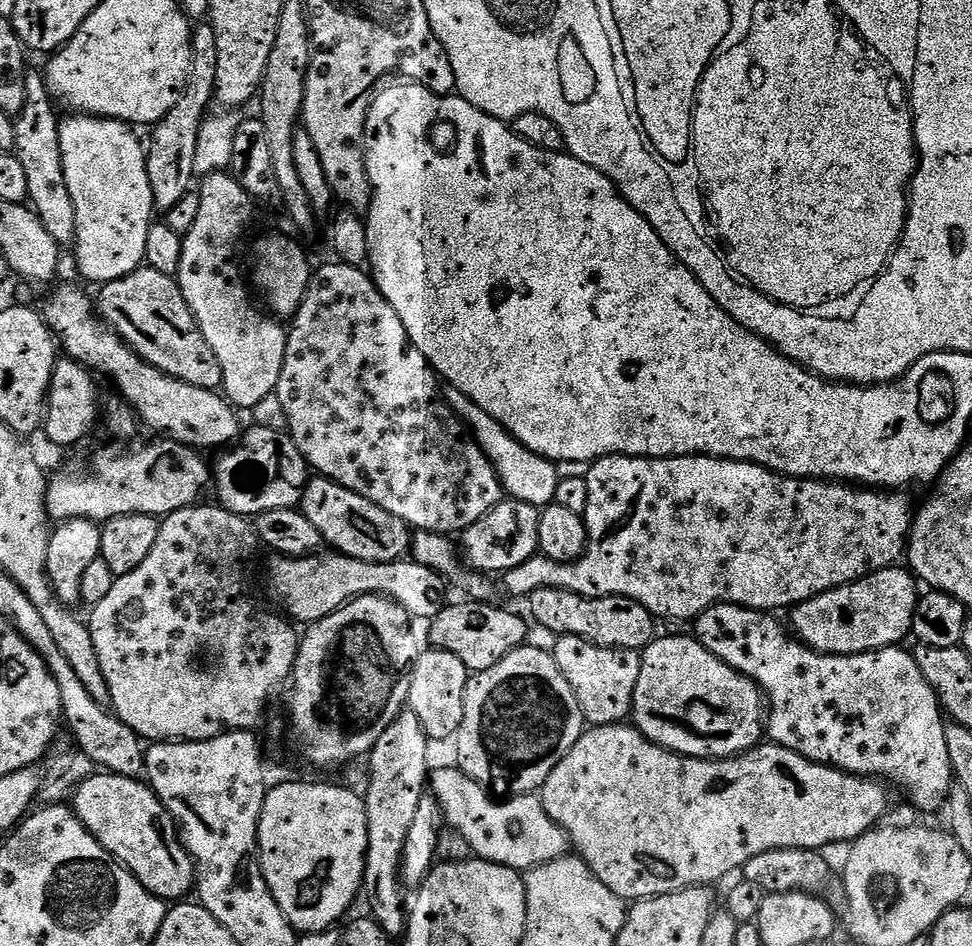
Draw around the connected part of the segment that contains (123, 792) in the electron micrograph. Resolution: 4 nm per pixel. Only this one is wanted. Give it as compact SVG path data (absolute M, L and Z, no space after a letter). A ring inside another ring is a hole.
M94 774L89 780L83 780L76 787L70 800L70 807L76 813L76 819L86 828L114 859L120 861L142 882L150 894L160 897L165 902L180 902L187 892L193 891L196 882L196 865L187 847L176 841L178 825L165 810L164 803L143 779L131 776L113 776L111 774Z

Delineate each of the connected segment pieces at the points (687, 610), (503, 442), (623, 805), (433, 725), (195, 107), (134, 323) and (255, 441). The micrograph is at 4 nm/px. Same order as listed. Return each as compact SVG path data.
M603 456L591 465L587 476L590 498L584 511L584 525L588 531L588 549L569 564L556 564L550 558L534 555L522 566L503 573L504 588L512 596L526 598L534 590L561 588L579 596L602 598L603 596L625 596L652 612L653 617L665 616L668 620L695 621L715 604L737 604L743 608L757 608L771 613L772 608L791 609L797 604L812 600L843 584L853 584L883 568L891 568L896 560L905 555L908 537L912 530L914 508L900 490L865 490L860 486L849 486L844 482L826 480L795 480L792 476L780 476L769 468L751 464L745 460L717 460L714 456L672 456L668 460L650 460L647 456Z
M445 387L442 395L456 415L470 429L473 438L476 439L476 444L494 466L500 479L500 485L511 499L533 504L535 508L539 509L555 501L556 487L561 478L556 473L556 465L553 461L526 450L526 446L522 446L522 442L515 440L499 422L490 418L490 414L486 414L486 410L482 410L474 402L470 402L470 398L466 398L466 394L462 394L457 388Z
M621 722L606 726L592 726L585 730L574 742L574 746L554 766L550 778L539 790L540 801L550 814L550 818L568 836L568 843L578 853L580 859L588 863L589 870L610 890L625 902L649 900L662 894L674 894L687 888L715 885L715 880L728 876L732 871L743 869L750 858L758 858L758 854L766 854L770 850L786 850L787 848L827 849L827 844L840 844L843 840L854 842L858 837L871 832L881 823L880 820L888 812L888 792L881 781L866 776L854 776L843 772L841 768L831 768L828 764L819 764L808 760L794 750L786 750L781 744L761 742L749 752L741 752L738 756L727 756L724 760L703 760L693 756L679 756L677 752L666 750L654 742L650 742L631 723Z
M424 650L417 656L412 671L408 676L410 690L408 691L407 707L418 716L422 730L429 741L451 741L462 726L464 699L470 673L462 658L454 658L454 654L439 650Z
M211 23L196 24L192 30L192 69L188 71L188 85L181 92L178 102L159 124L151 129L152 145L146 148L150 186L154 190L154 202L161 213L167 214L186 193L193 191L195 147L198 134L209 115L208 103L214 100L218 78L218 38Z
M141 266L126 274L126 278L118 278L114 282L103 285L99 292L100 297L95 297L94 307L100 319L112 331L117 332L142 359L168 376L178 378L182 382L190 382L190 386L216 390L223 385L222 366L218 366L218 358L214 358L214 350L210 350L186 298L182 298L179 283L173 277L158 274L158 270Z
M255 426L249 429L243 433L242 443L225 451L221 455L225 456L216 466L214 464L214 488L216 484L219 507L245 518L255 518L270 510L296 508L304 493L304 485L310 479L304 455L287 431L275 432Z

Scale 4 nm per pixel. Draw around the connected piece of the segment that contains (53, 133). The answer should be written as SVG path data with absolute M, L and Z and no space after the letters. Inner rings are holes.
M35 70L26 78L26 102L14 123L14 155L22 162L28 187L27 203L37 218L46 226L46 234L61 246L71 245L76 238L76 215L70 189L66 186L66 174L62 170L62 146L60 145L61 117L56 116L57 105L48 90L45 77Z

